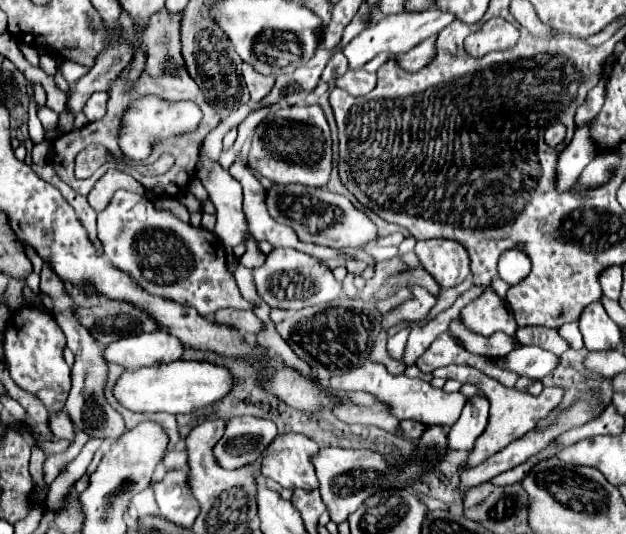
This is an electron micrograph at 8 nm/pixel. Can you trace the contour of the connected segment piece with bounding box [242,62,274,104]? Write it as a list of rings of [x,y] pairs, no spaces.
[[[246,62],[242,64],[242,76],[246,80],[246,86],[250,90],[250,98],[252,104],[260,104],[272,90],[274,86],[274,78],[272,76],[264,76],[258,70],[254,70],[252,66],[248,66]]]

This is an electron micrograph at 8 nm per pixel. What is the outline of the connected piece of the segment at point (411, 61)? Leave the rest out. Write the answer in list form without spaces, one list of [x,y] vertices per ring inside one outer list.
[[[434,34],[434,36],[426,38],[424,42],[416,44],[412,50],[408,50],[404,54],[398,54],[396,56],[398,66],[402,66],[406,72],[418,72],[424,66],[428,66],[436,56],[436,38],[438,36]]]

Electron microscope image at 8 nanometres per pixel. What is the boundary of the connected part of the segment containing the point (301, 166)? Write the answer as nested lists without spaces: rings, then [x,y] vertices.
[[[312,104],[272,110],[268,118],[258,124],[246,162],[252,170],[276,184],[326,186],[332,170],[332,140],[322,108]]]

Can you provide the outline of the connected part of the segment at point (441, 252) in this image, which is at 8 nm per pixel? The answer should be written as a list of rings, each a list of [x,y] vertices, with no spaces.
[[[446,238],[416,242],[416,256],[442,288],[460,284],[470,274],[470,258],[464,246]]]

